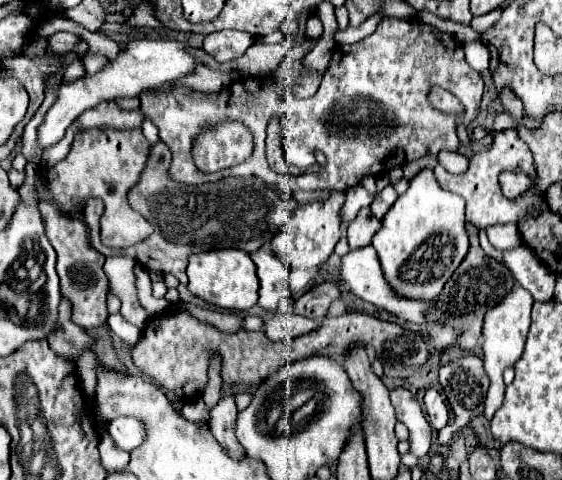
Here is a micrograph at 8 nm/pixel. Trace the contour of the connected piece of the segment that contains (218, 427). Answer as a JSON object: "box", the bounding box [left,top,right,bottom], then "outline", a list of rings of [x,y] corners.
{"box":[209,396,245,460],"outline":[[[223,396],[217,406],[209,412],[209,428],[215,436],[215,440],[233,456],[233,460],[243,460],[245,458],[245,448],[237,444],[237,436],[233,436],[233,428],[237,422],[237,408],[235,408],[235,398],[233,396]]]}

